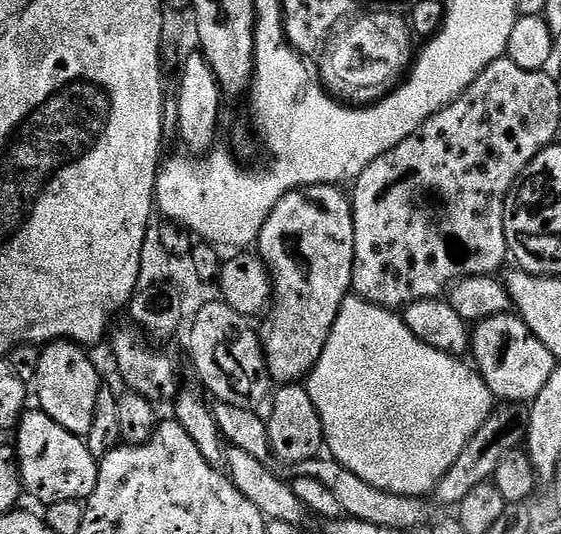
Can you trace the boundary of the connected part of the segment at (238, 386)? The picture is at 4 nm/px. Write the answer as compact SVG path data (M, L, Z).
M223 300L208 302L192 322L192 335L188 350L192 353L194 373L204 384L204 389L217 403L234 408L259 411L260 405L269 401L274 383L264 359L260 335L245 315L230 308Z

